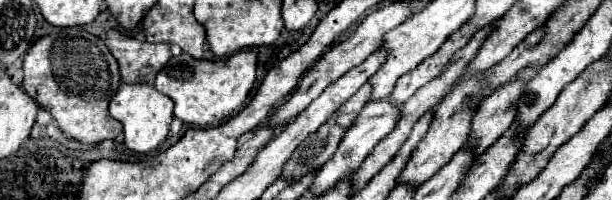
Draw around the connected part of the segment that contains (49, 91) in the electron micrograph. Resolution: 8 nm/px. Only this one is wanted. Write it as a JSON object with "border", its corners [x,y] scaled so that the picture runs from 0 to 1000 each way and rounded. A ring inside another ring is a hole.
{"border":[[[127,135],[62,195],[39,285],[39,455],[92,595],[105,675],[141,725],[190,695],[199,665],[199,625],[176,565],[180,475],[196,425],[193,315],[170,205]]]}

